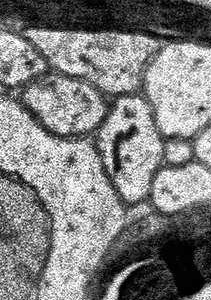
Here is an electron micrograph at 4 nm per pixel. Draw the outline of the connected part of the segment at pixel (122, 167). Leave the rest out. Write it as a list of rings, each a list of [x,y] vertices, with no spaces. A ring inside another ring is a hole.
[[[143,94],[121,95],[109,106],[106,121],[98,132],[98,146],[102,165],[106,165],[106,173],[110,173],[110,181],[114,181],[114,189],[118,189],[118,197],[122,197],[125,205],[147,204],[151,200],[154,177],[158,177],[164,166],[164,140],[164,135],[158,129],[158,121],[154,121],[154,109],[150,109]]]

